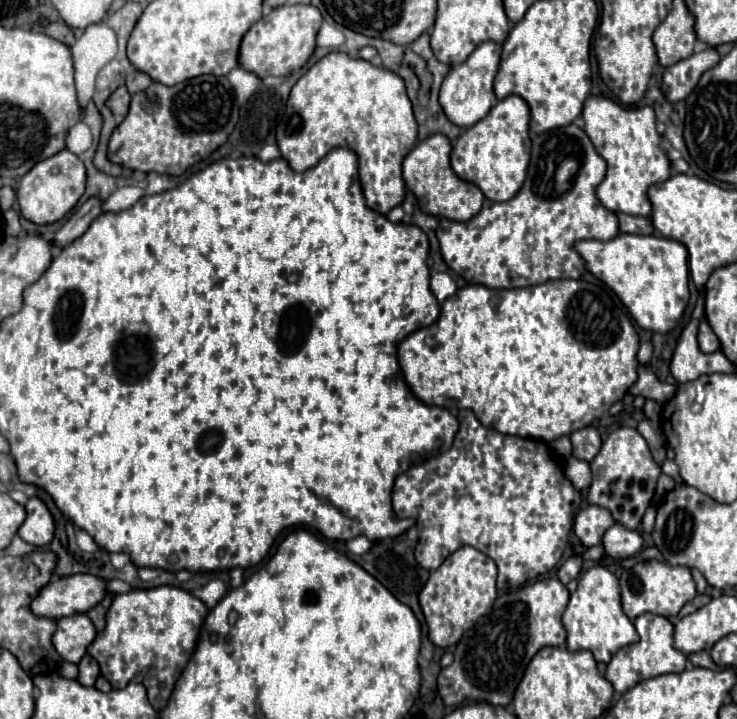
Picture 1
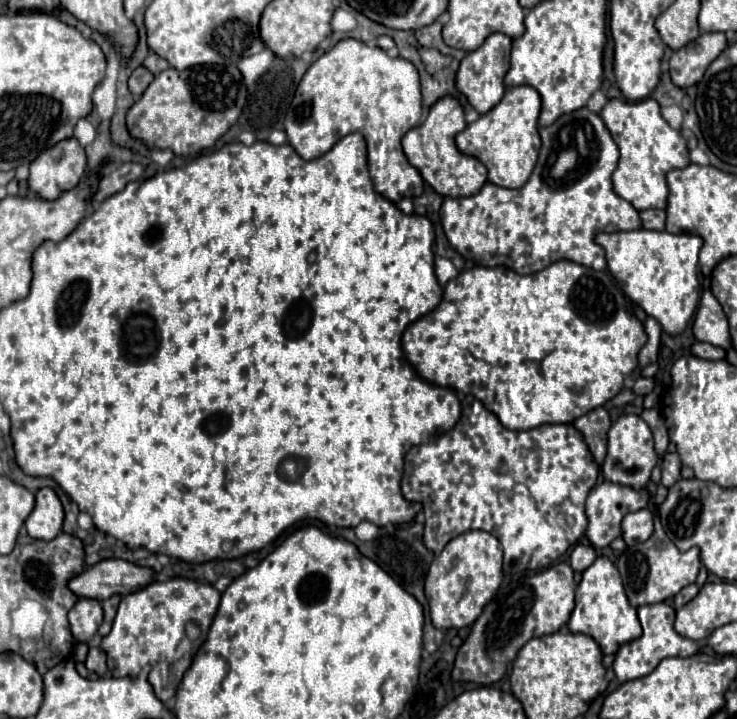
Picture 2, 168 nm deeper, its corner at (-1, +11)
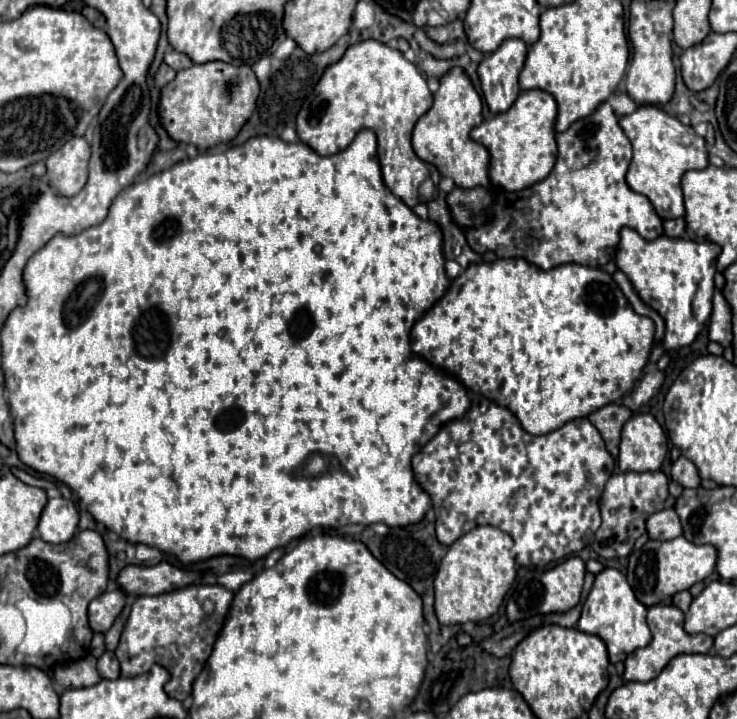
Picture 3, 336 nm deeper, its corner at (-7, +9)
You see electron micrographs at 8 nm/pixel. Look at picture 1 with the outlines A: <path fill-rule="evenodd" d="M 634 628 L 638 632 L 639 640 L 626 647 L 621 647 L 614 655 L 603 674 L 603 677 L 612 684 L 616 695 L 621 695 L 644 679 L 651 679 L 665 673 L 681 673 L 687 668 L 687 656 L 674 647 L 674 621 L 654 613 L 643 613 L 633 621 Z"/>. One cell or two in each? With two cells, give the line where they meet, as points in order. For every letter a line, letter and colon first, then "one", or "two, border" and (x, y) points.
A: one

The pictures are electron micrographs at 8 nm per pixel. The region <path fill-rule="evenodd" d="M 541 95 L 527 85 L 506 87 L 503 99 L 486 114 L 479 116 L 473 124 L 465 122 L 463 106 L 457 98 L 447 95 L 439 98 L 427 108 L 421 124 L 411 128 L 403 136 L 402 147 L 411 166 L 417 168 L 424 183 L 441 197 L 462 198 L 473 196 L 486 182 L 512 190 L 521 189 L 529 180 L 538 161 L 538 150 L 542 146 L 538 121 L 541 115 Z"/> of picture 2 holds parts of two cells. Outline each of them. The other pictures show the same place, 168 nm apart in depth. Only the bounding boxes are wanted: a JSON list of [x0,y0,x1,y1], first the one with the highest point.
[[457,85,542,190],[402,95,488,198]]

